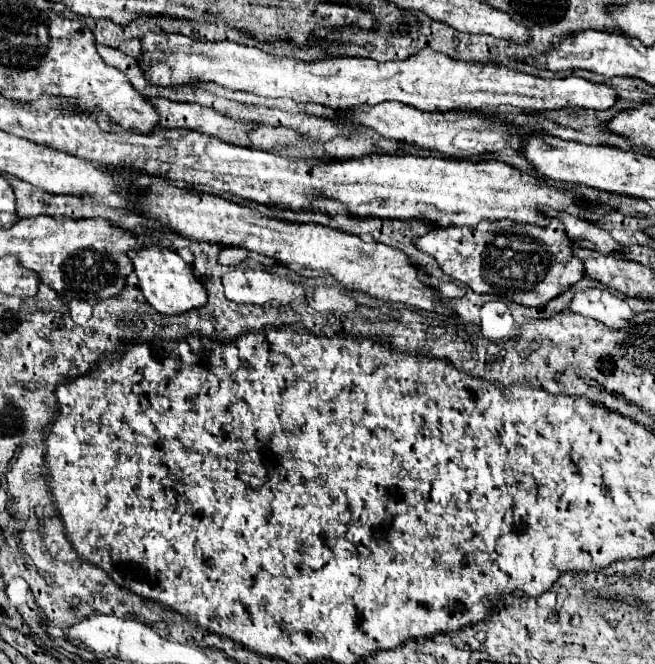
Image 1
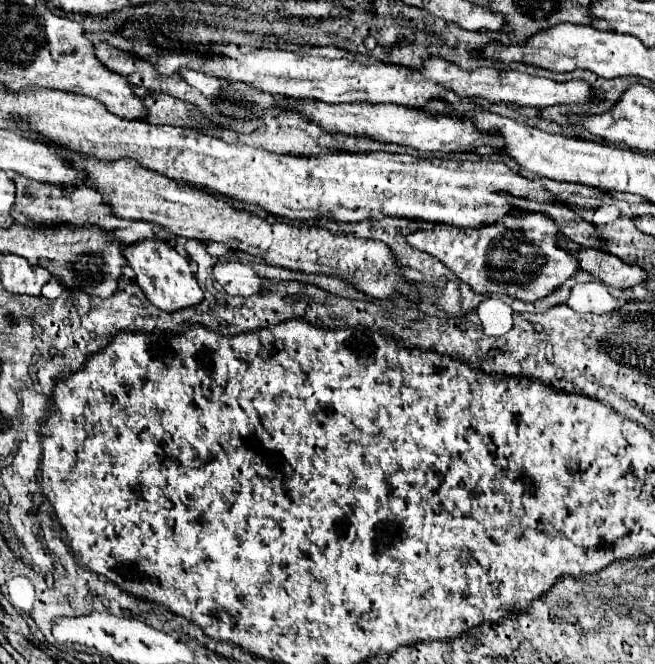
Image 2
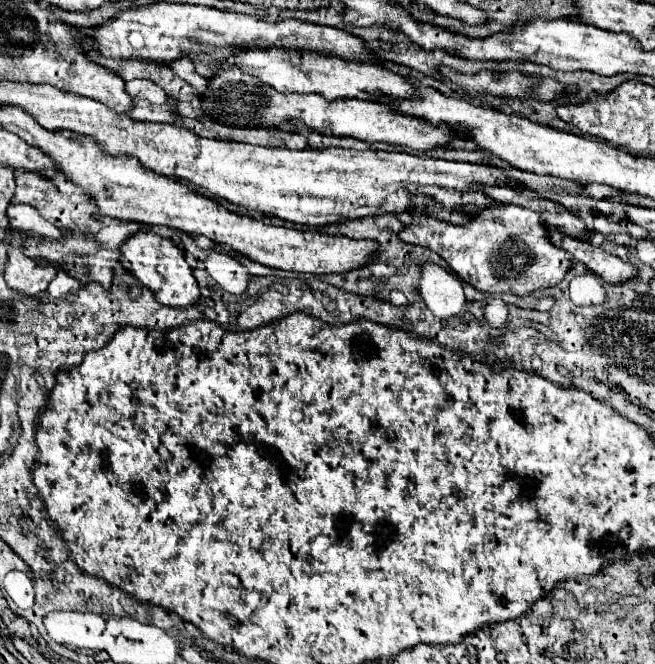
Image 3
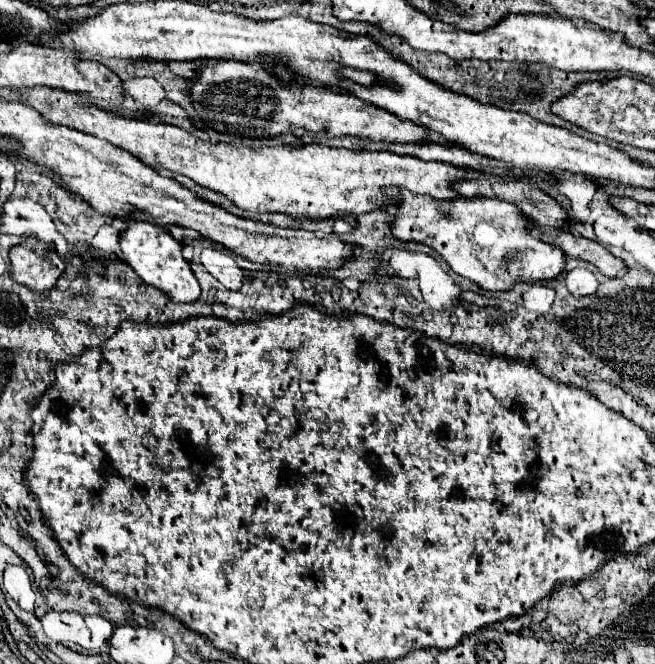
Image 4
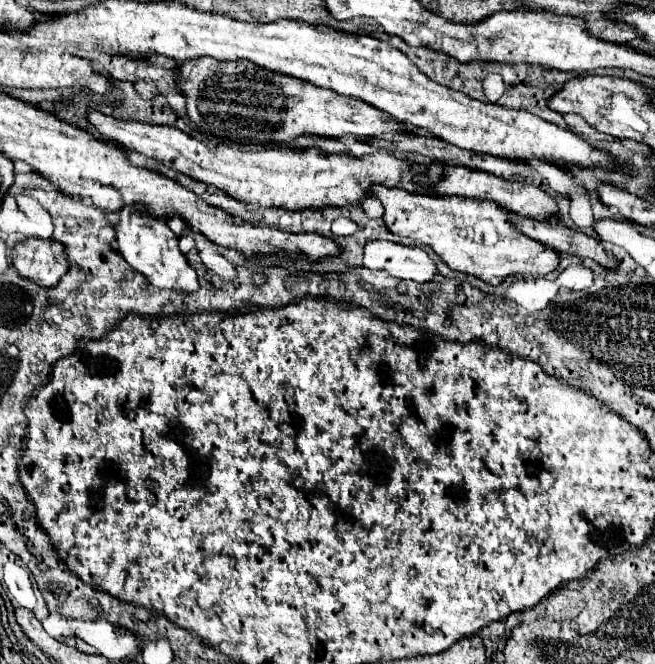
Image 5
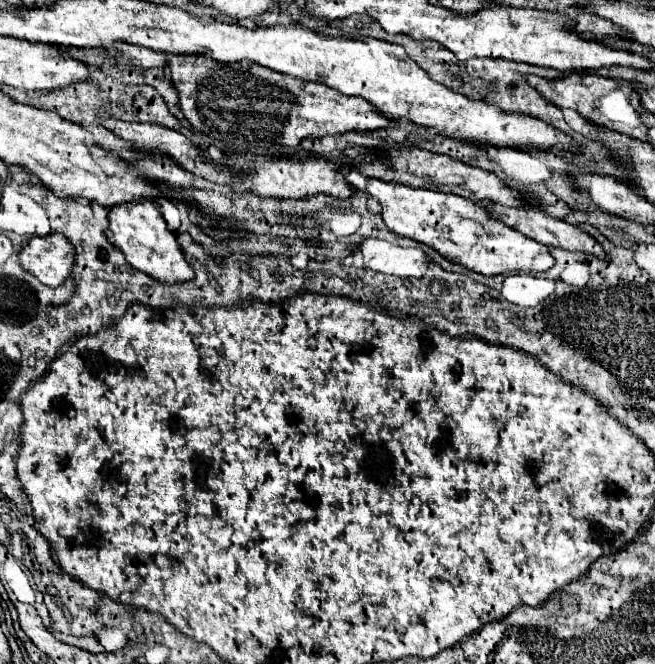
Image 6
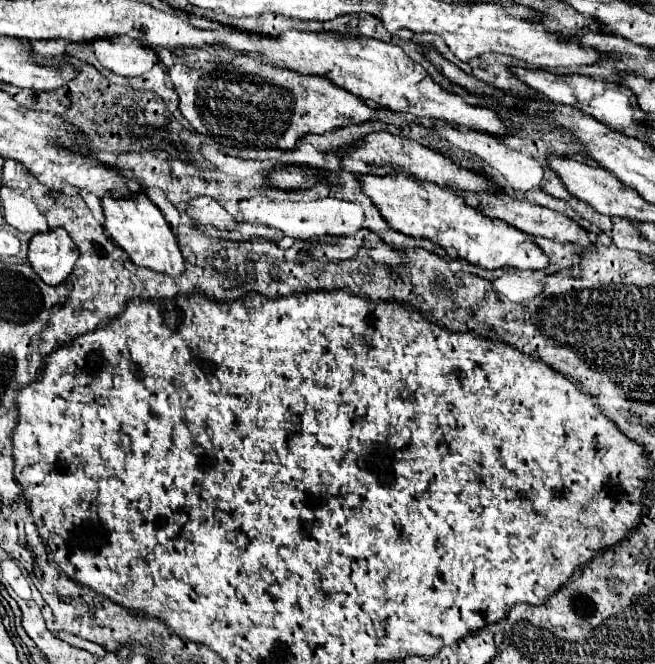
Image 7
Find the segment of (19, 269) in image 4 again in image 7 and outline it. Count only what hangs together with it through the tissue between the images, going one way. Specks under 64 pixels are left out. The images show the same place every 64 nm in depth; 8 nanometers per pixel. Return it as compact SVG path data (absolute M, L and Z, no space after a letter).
M64 228L40 232L30 240L28 262L46 284L64 282L80 252Z

